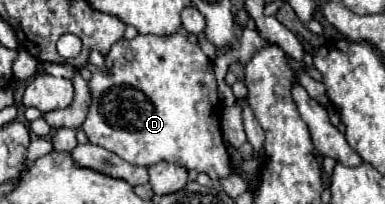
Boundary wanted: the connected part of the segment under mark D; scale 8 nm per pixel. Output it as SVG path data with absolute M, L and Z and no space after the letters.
M179 33L163 37L137 35L131 41L117 41L105 57L105 67L105 71L95 71L89 81L91 109L81 127L91 143L121 155L121 159L137 167L151 167L159 161L181 163L187 171L193 169L197 173L207 173L213 181L221 181L233 173L219 125L219 99L213 63L199 45Z

